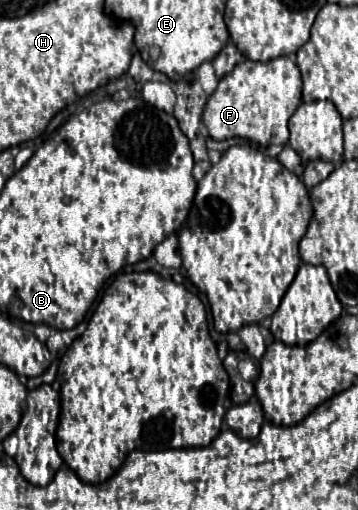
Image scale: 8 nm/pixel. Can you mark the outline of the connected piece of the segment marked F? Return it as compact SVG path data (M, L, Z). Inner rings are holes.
M276 57L272 61L242 61L230 75L220 79L214 95L208 97L202 121L212 139L244 137L262 147L272 143L284 145L288 141L288 119L302 101L300 69L290 57Z

